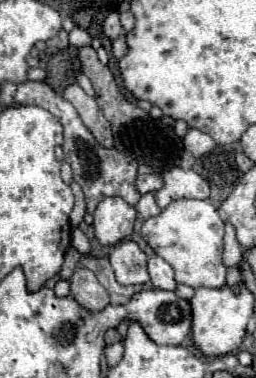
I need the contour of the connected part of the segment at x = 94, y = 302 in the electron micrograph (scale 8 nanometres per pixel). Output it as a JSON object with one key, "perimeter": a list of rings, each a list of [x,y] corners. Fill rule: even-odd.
{"perimeter":[[[89,268],[75,270],[69,284],[71,284],[71,296],[83,308],[87,308],[91,312],[99,312],[109,304],[107,290],[99,284],[99,280],[95,278],[95,274]]]}

